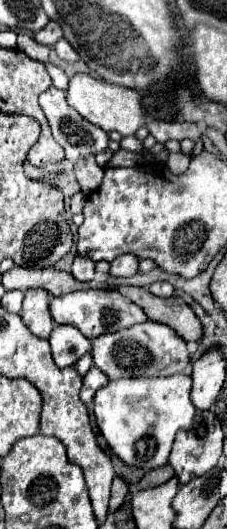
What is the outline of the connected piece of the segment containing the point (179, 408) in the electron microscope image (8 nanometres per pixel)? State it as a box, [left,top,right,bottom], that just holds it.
[92,372,196,470]

